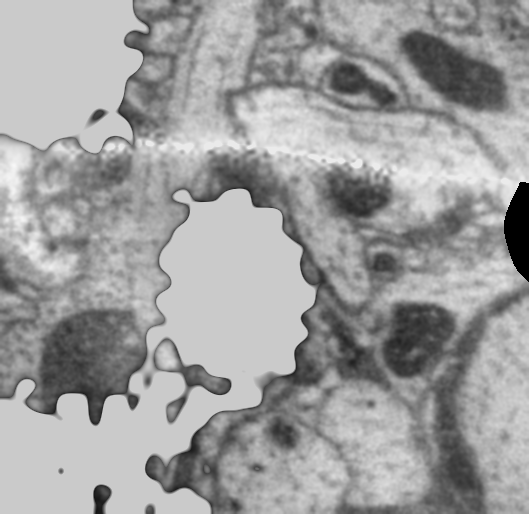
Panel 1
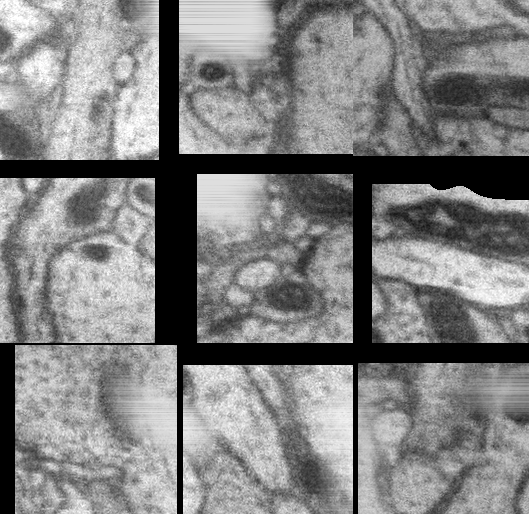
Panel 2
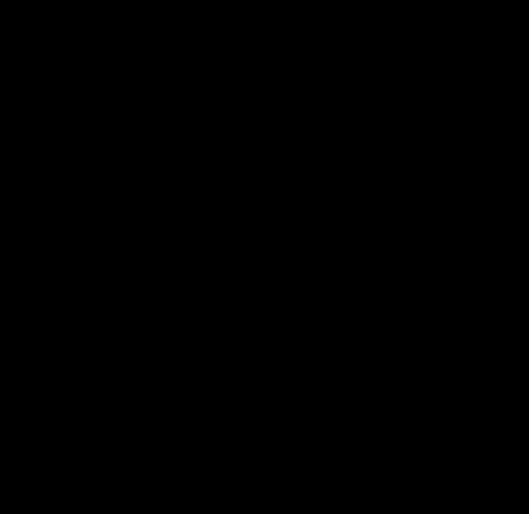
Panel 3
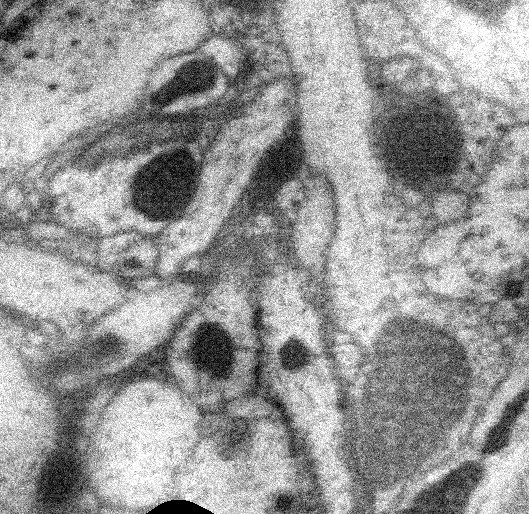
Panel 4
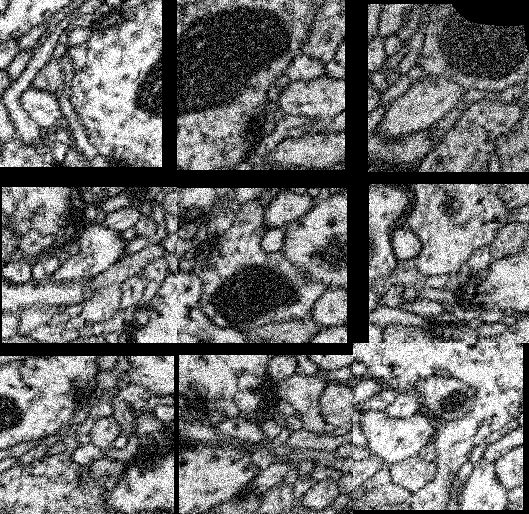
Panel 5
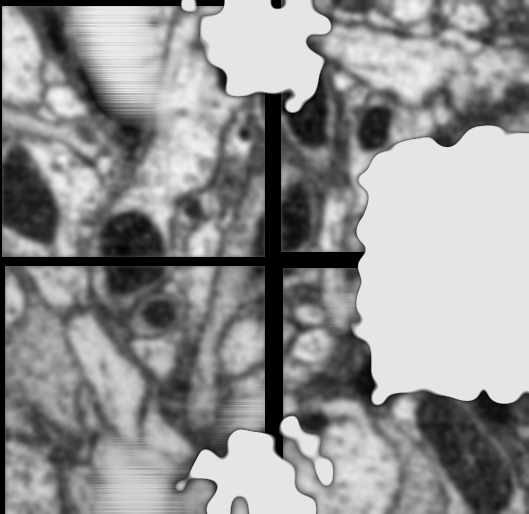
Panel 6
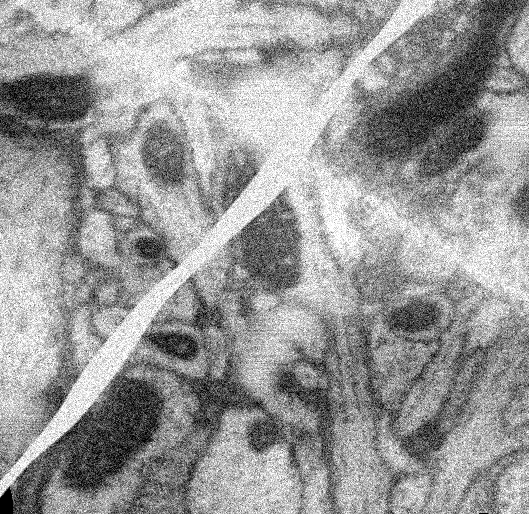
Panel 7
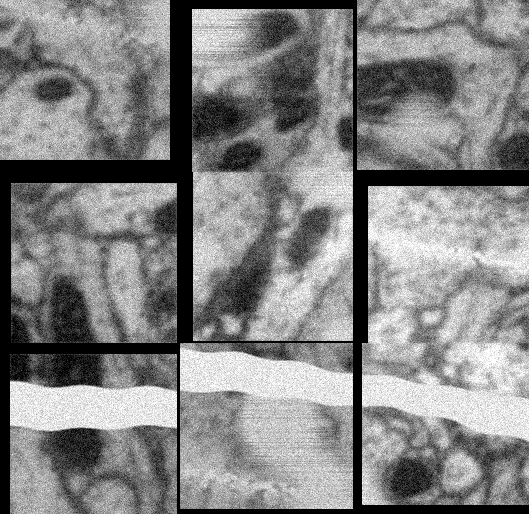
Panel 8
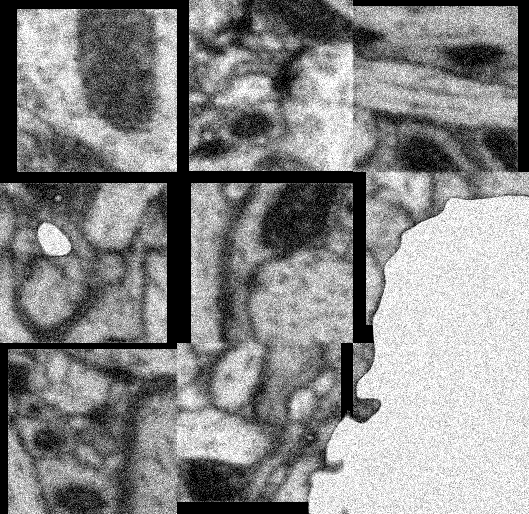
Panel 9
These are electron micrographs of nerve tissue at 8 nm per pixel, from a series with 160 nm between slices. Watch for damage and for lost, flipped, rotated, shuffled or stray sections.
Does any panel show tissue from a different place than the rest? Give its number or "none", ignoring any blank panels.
5

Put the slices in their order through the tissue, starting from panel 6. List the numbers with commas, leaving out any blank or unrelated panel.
6, 7, 8, 2, 9, 1, 4

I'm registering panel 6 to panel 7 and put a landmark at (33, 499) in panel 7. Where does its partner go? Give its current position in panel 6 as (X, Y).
(524, 502)

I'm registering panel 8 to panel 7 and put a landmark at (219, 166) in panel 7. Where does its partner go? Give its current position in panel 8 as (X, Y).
(52, 328)

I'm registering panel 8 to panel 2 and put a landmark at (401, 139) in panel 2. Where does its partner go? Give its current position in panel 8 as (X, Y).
(476, 129)

